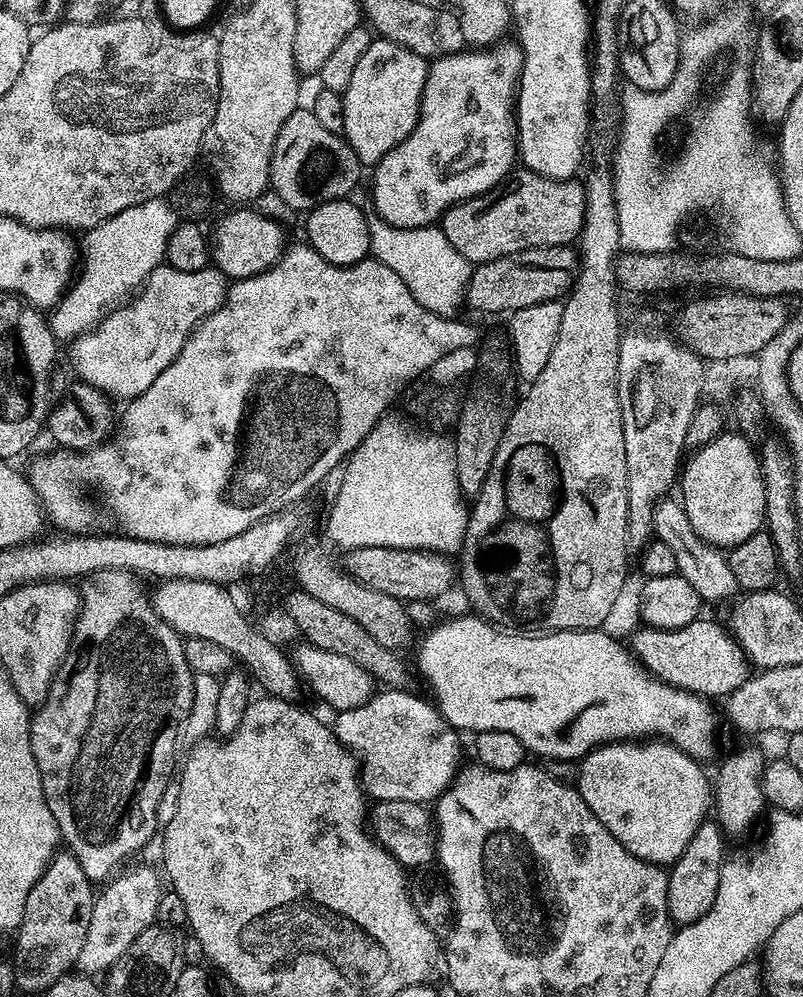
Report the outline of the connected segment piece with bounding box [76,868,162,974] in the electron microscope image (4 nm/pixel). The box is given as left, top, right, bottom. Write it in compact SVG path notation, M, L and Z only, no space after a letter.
M136 868L133 872L123 872L121 871L111 882L105 883L101 887L105 888L101 892L99 889L98 895L92 901L86 942L82 942L82 951L78 953L76 959L76 968L81 973L107 973L108 969L116 965L118 958L122 958L122 954L130 950L130 942L134 942L134 938L138 938L142 930L156 924L155 910L158 909L162 886L156 881L155 874L148 868Z

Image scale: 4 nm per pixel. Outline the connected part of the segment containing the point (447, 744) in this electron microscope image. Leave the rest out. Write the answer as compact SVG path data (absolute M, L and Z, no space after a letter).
M380 690L362 706L335 713L336 737L358 757L362 765L362 787L371 799L373 796L373 801L405 800L415 804L432 802L451 788L452 781L456 779L458 765L461 763L457 729L431 703L428 705L412 694L408 690Z

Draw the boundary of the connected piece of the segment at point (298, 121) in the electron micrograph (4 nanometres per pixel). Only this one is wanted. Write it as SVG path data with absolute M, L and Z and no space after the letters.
M297 106L278 130L268 178L271 191L277 192L297 213L304 214L327 200L351 197L360 180L360 171L360 159L343 135L321 126L311 107Z

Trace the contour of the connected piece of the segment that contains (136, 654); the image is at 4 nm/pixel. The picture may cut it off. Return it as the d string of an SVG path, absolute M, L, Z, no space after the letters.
M107 570L93 572L81 583L84 585L79 585L79 611L71 626L68 651L65 653L63 660L60 661L54 677L52 677L52 682L48 688L48 696L45 697L43 704L31 713L28 725L30 750L34 750L34 762L38 762L46 806L50 806L50 814L54 814L54 822L60 831L61 841L65 845L68 843L67 851L75 856L84 873L93 882L107 881L121 867L119 864L127 856L134 855L151 838L152 831L155 830L156 826L158 828L156 807L163 800L163 794L166 792L168 784L173 783L174 773L178 768L176 739L181 739L184 721L191 712L195 692L194 674L186 662L184 640L180 633L172 629L156 613L153 601L149 597L148 600L144 597L144 588L136 580L139 579L131 572Z

